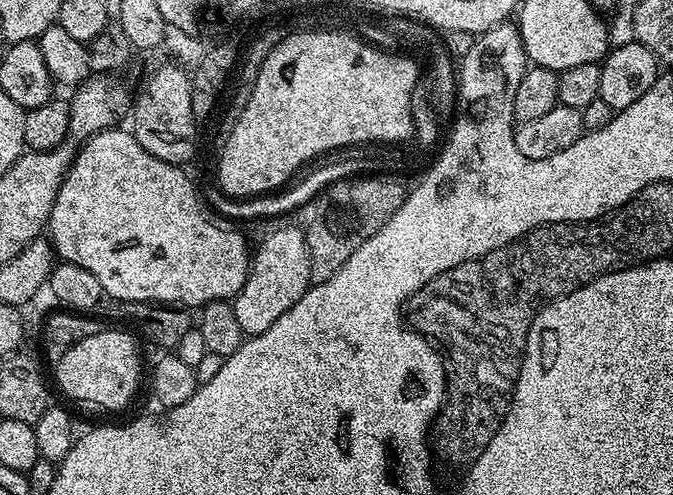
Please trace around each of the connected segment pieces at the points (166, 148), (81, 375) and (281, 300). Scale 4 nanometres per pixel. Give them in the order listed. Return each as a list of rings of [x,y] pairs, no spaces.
[[[176,62],[164,64],[156,68],[148,76],[144,89],[135,93],[134,103],[130,108],[132,135],[142,142],[142,147],[150,150],[154,158],[162,158],[162,162],[170,162],[177,166],[187,165],[187,160],[196,152],[197,134],[194,132],[189,107],[188,84],[180,75]]]
[[[105,327],[90,338],[82,338],[62,358],[55,361],[56,384],[72,400],[97,404],[100,408],[124,408],[132,400],[140,384],[140,348],[128,332]]]
[[[277,227],[251,253],[246,282],[231,301],[245,337],[251,338],[270,330],[270,326],[274,326],[274,322],[278,322],[278,318],[282,318],[282,314],[286,314],[286,310],[308,292],[311,284],[310,250],[306,246],[304,228]]]

